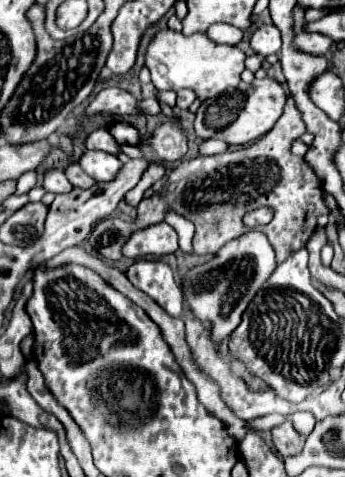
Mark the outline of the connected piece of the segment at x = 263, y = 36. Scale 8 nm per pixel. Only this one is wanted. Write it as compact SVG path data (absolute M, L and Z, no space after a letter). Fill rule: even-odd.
M262 24L258 26L252 36L250 36L250 46L256 54L268 56L268 54L278 54L282 46L282 36L280 30L274 24Z

